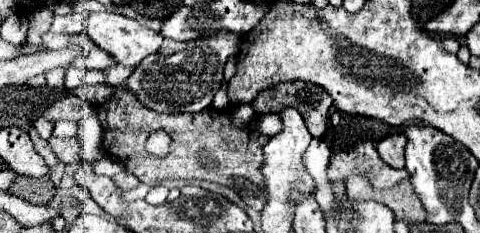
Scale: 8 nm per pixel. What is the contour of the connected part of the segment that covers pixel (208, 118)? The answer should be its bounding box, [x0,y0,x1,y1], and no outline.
[95,90,269,210]

